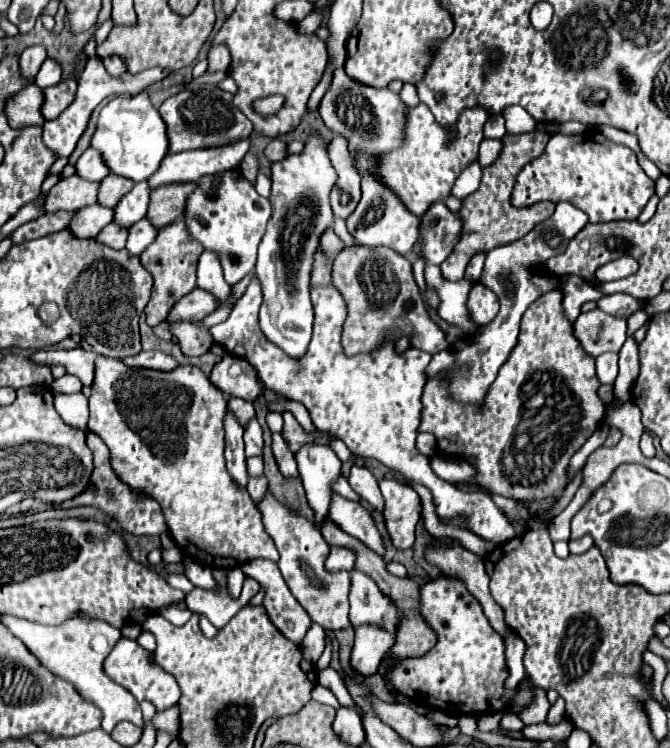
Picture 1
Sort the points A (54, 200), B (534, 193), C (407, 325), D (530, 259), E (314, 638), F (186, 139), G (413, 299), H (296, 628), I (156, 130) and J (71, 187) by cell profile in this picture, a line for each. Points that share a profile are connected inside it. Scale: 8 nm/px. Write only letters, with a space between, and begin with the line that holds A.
A J
B
C G
D
E
F
H
I

